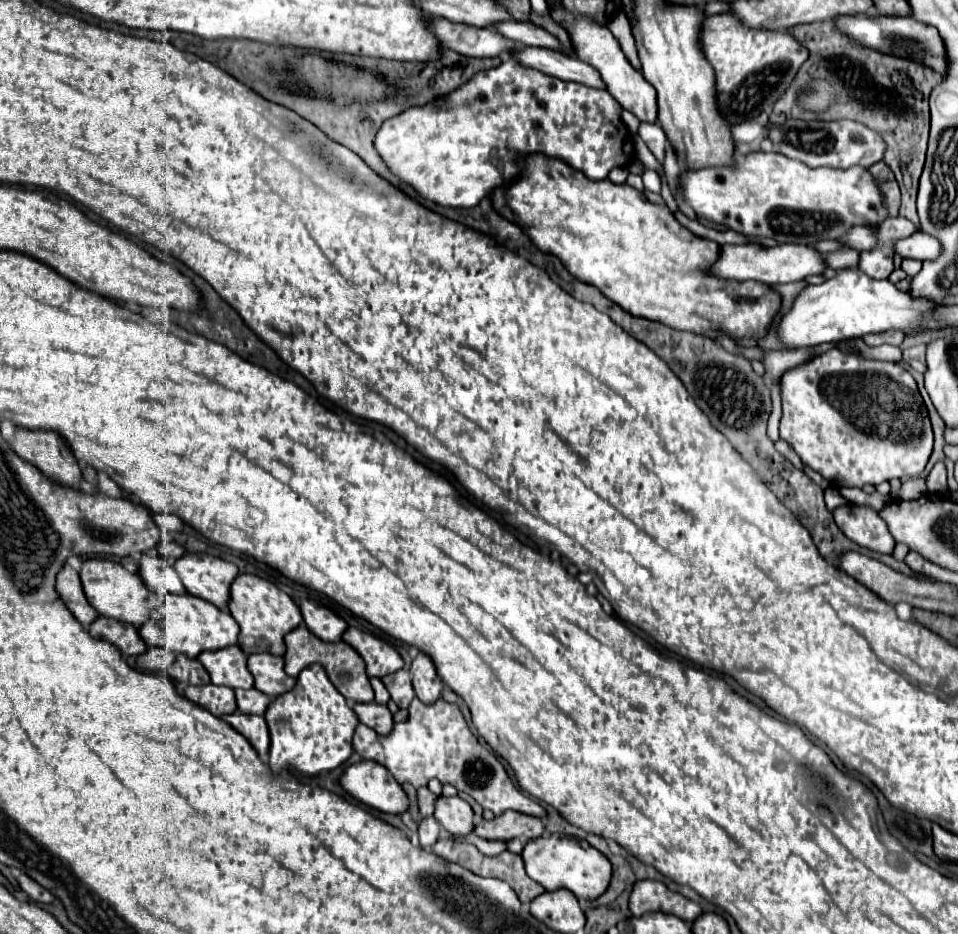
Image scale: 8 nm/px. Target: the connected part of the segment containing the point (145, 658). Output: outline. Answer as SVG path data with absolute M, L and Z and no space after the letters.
M150 646L144 654L140 654L136 658L136 666L146 670L146 672L162 672L166 670L172 662L176 660L176 654L166 650L166 648L158 648L158 646Z

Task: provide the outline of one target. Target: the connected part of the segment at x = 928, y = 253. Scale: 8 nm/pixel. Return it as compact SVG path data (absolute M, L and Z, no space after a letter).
M914 232L908 238L900 238L894 242L894 252L902 258L914 258L914 260L936 260L942 252L942 244L936 236L926 232Z

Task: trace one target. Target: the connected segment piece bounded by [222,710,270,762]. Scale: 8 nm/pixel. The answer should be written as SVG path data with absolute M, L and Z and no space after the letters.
M236 710L228 716L222 716L224 722L228 722L234 730L238 730L258 752L258 756L268 762L268 748L270 748L270 734L264 716L242 714Z

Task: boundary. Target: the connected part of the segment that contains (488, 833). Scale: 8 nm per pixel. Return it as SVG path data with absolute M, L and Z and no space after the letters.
M506 810L500 816L494 816L492 820L482 818L474 826L474 834L486 840L506 840L506 842L512 838L534 840L544 834L544 824L540 818Z

